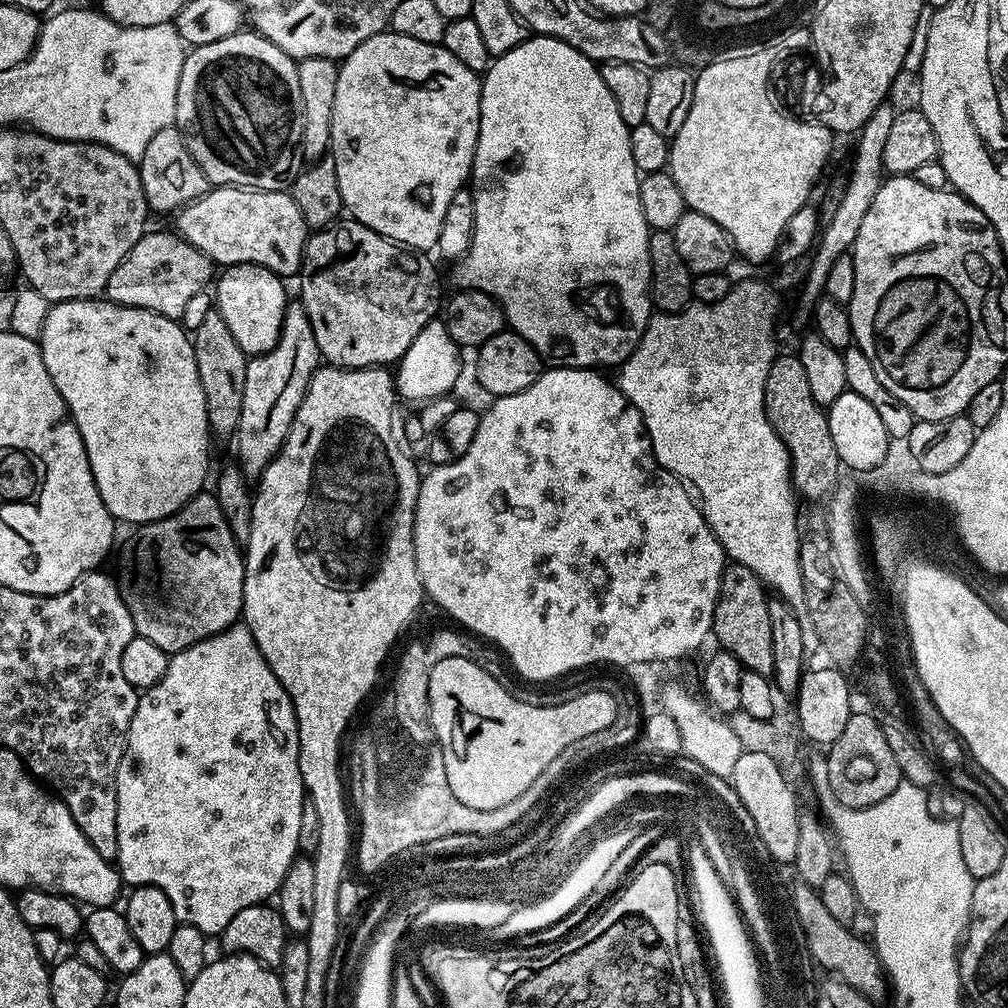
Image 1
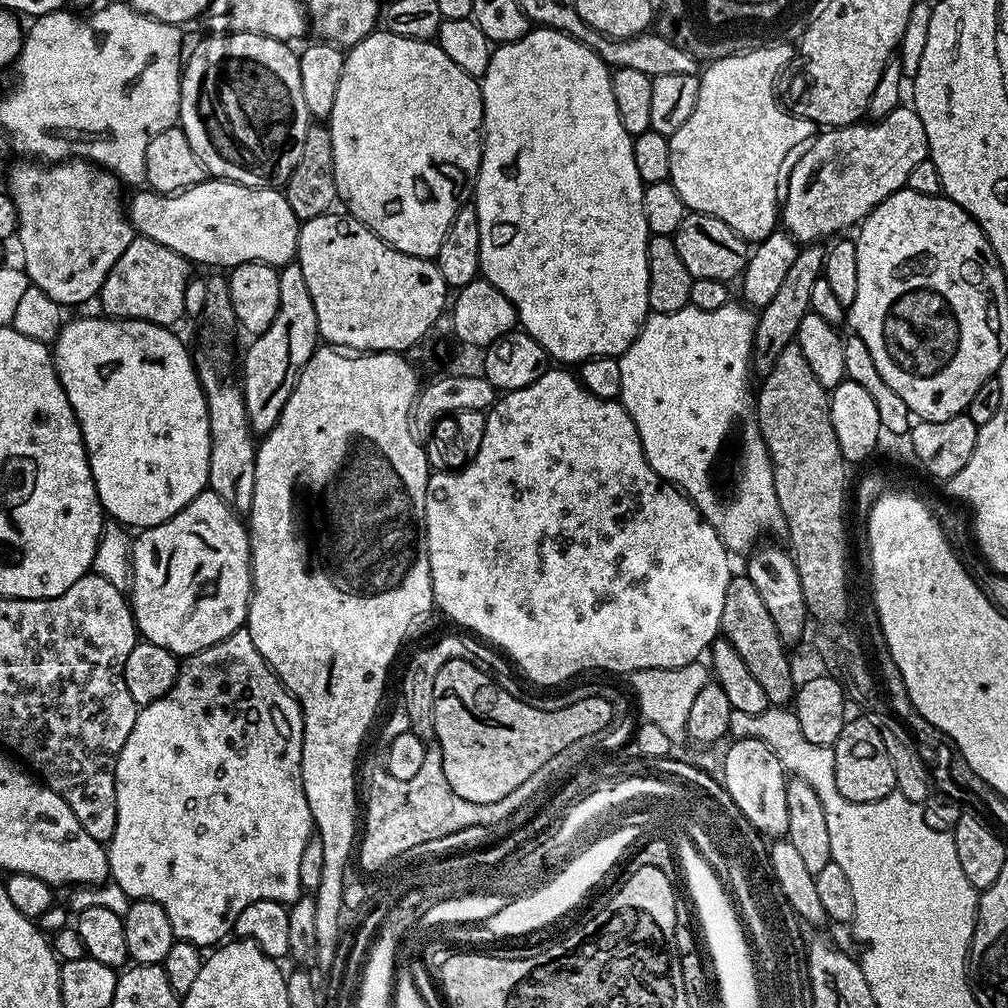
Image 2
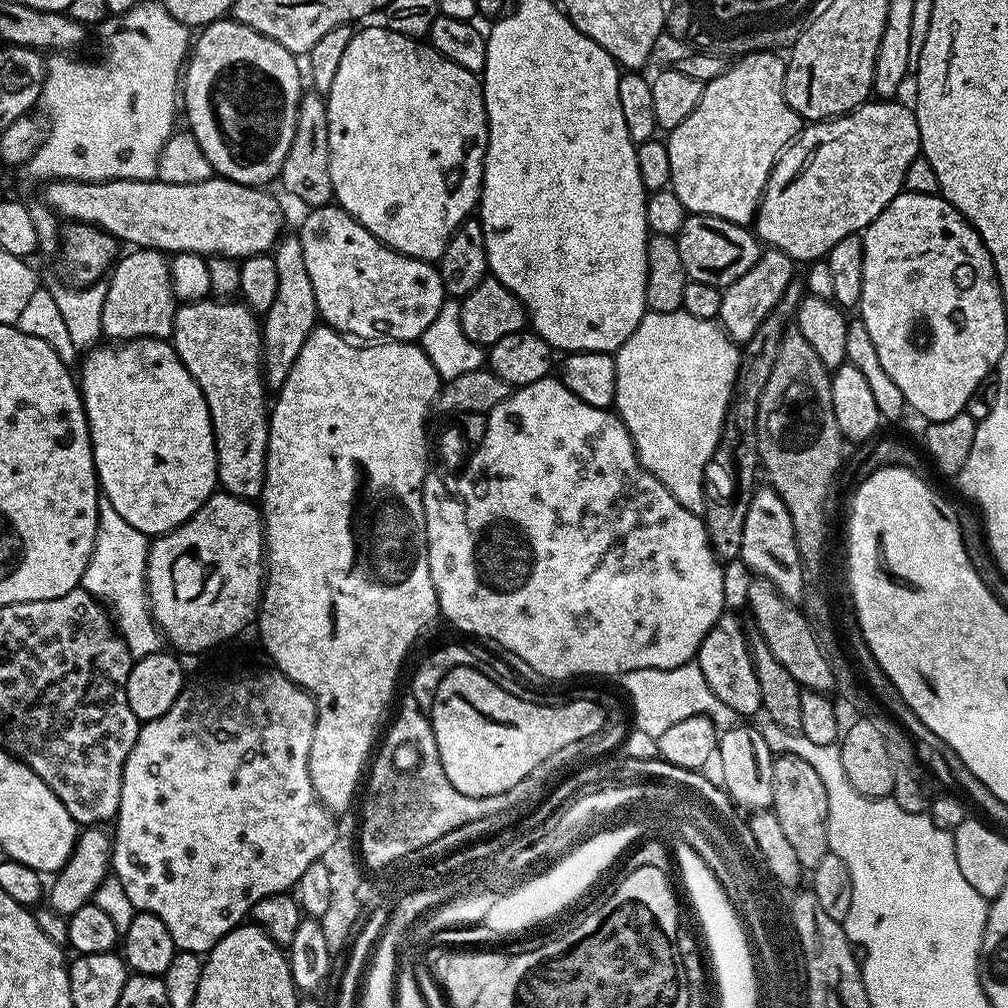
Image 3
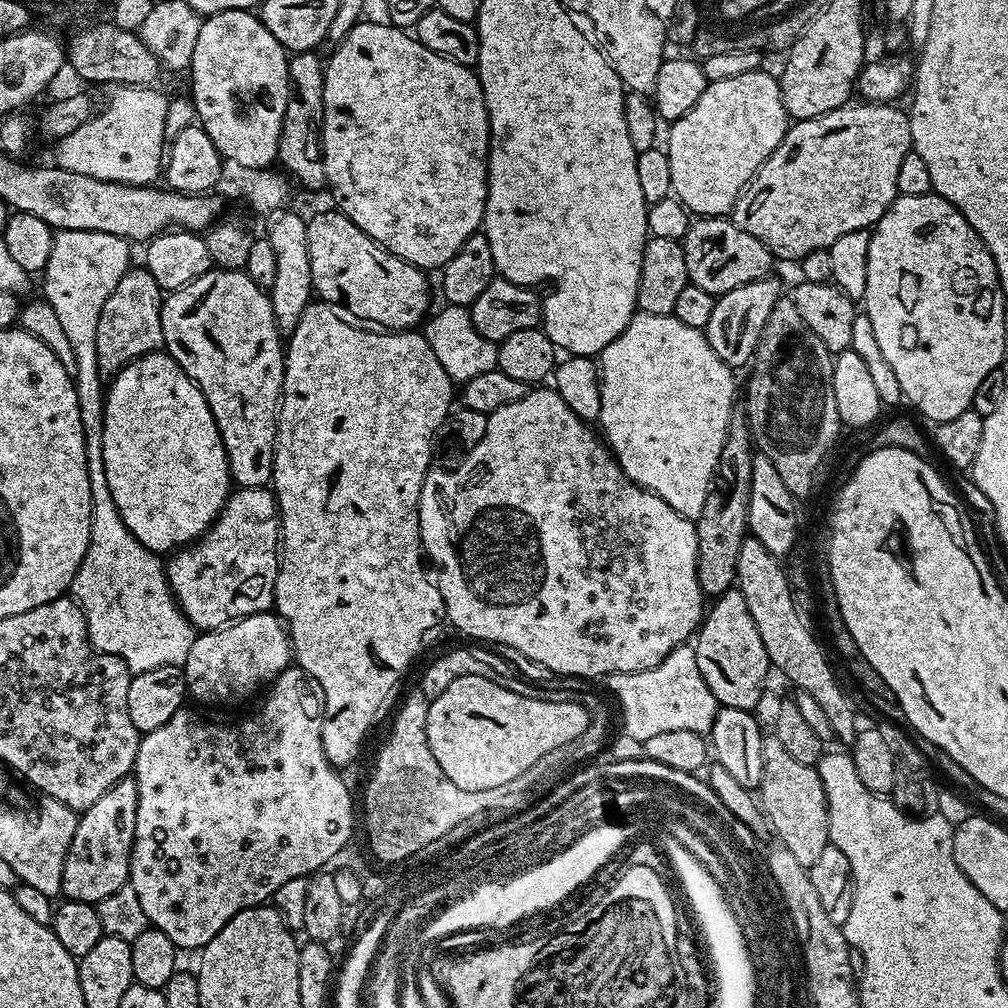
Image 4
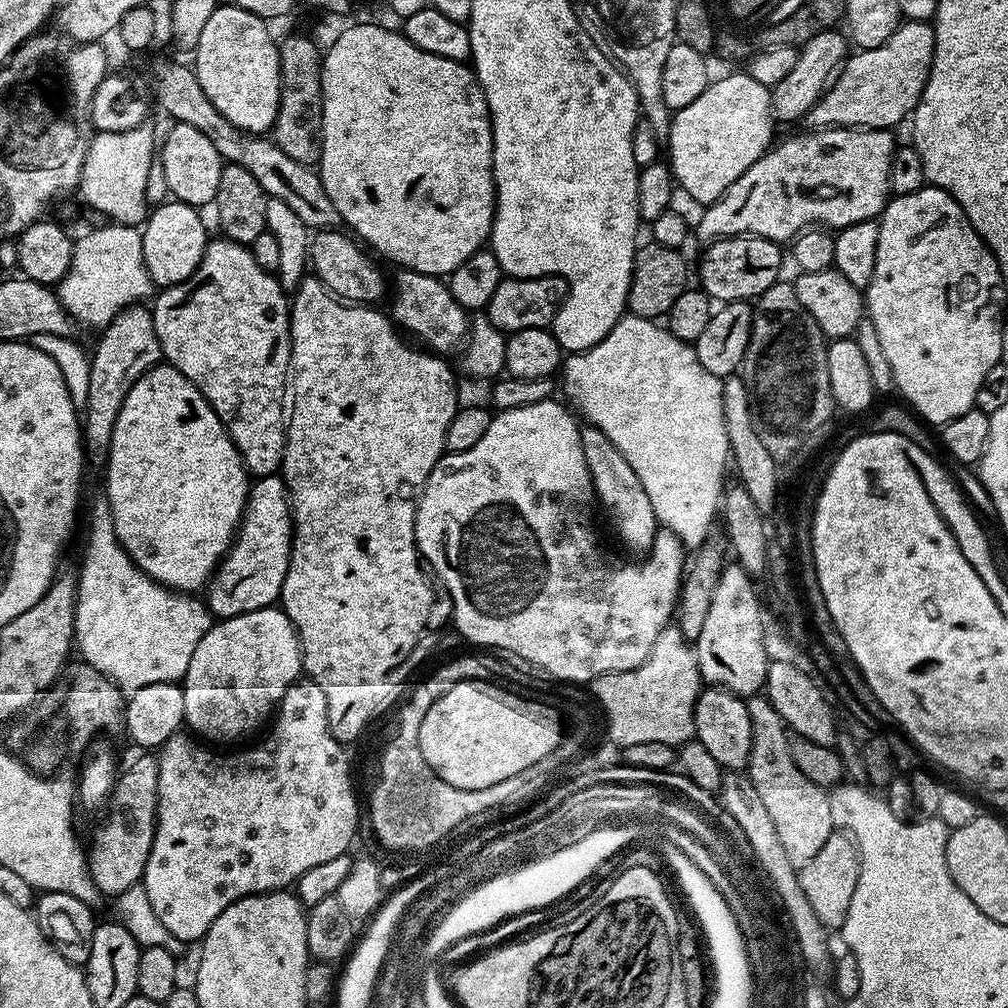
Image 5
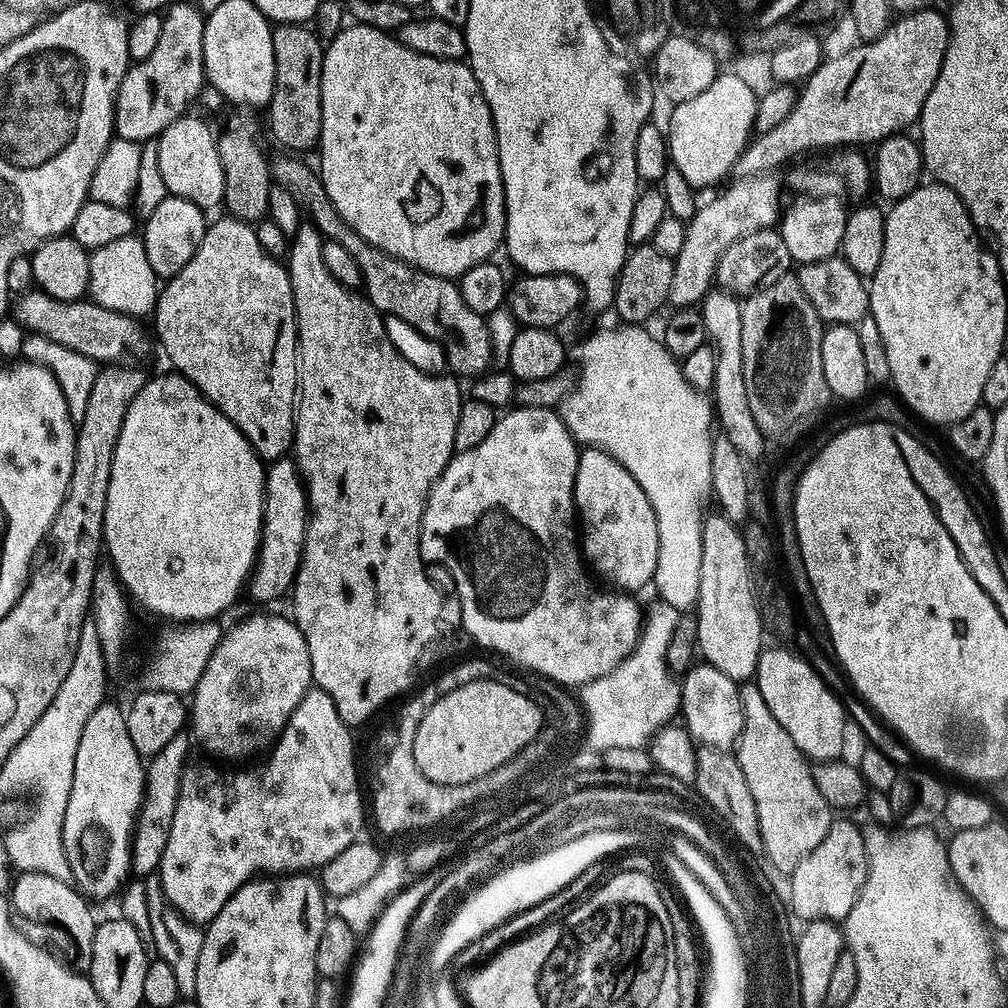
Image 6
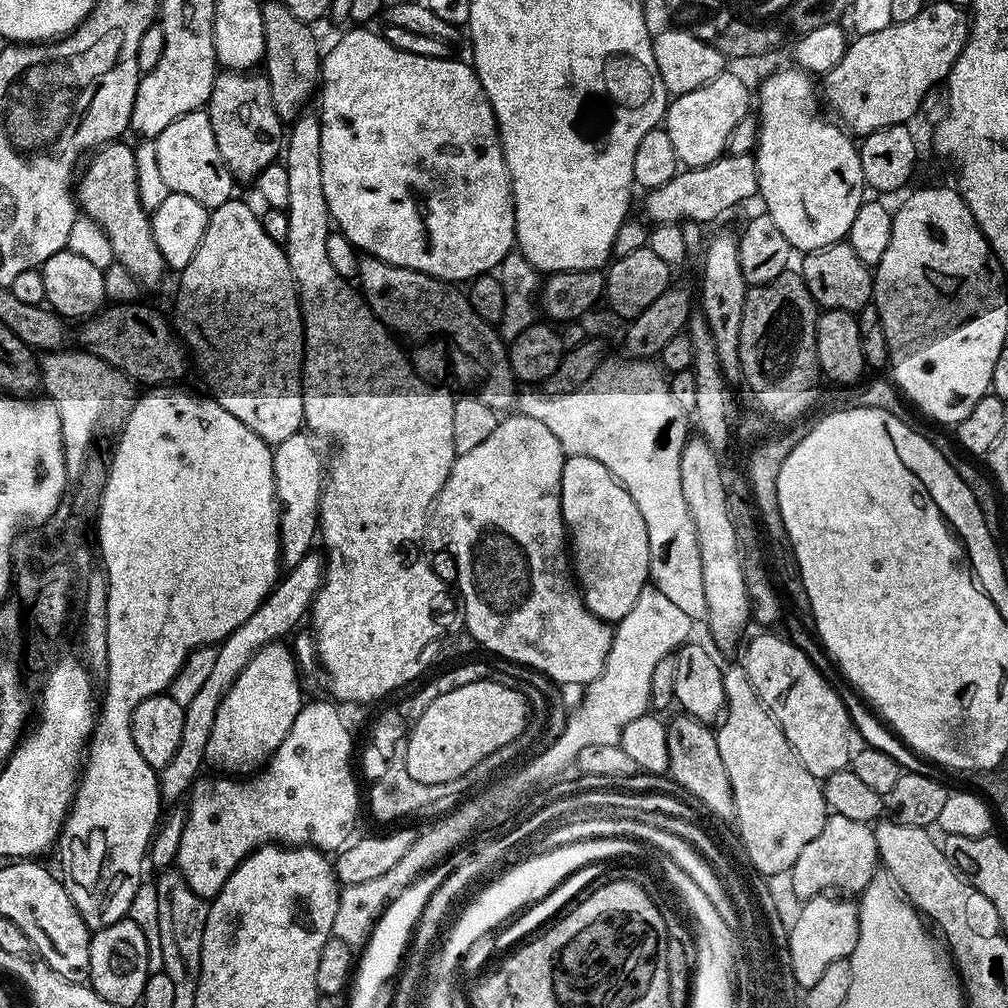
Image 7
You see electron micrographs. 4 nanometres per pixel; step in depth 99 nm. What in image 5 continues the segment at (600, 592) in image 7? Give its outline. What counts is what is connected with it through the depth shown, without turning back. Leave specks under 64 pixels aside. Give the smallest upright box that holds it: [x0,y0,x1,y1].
[580,423,658,553]

